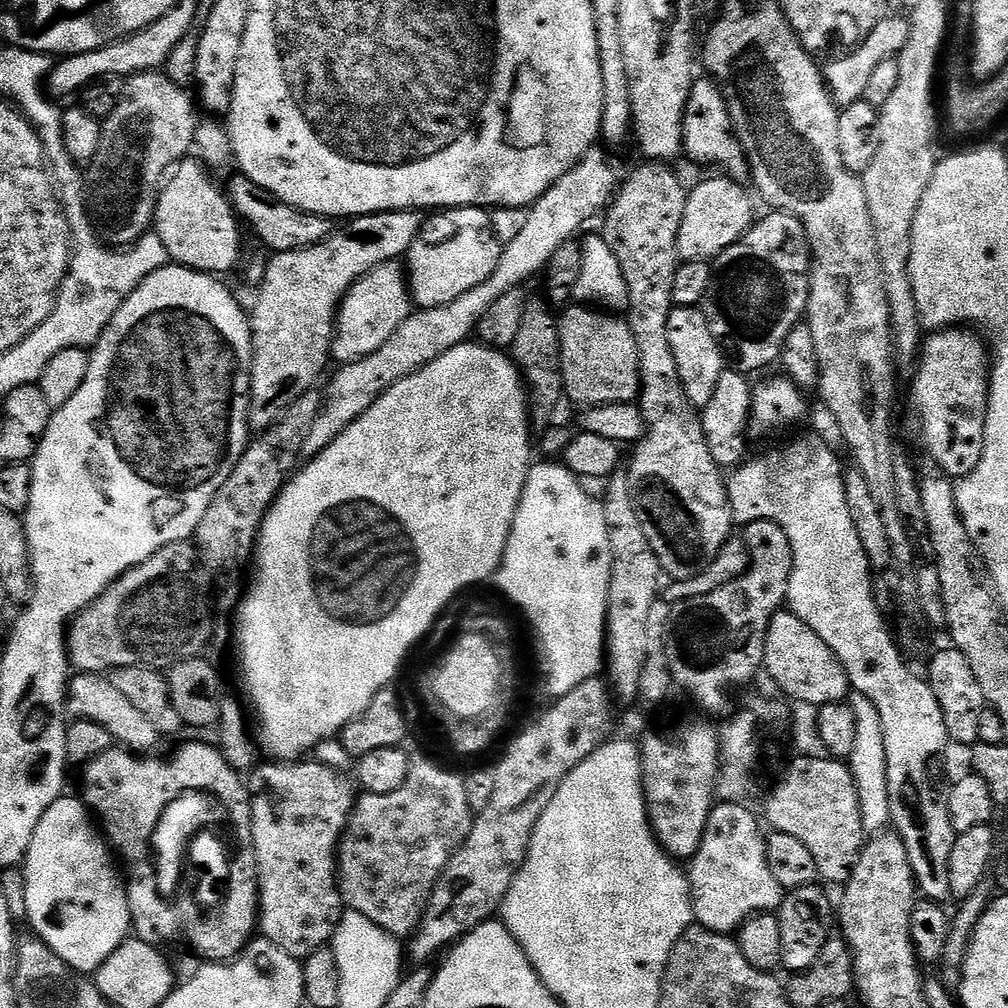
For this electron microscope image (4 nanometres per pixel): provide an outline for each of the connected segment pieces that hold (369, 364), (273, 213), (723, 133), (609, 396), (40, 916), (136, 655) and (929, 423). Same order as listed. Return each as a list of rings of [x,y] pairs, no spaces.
[[[593,146],[566,175],[550,186],[550,190],[546,190],[546,194],[542,194],[542,198],[530,205],[525,228],[514,237],[514,242],[501,247],[498,266],[494,266],[494,274],[490,274],[486,282],[474,286],[474,290],[466,290],[462,298],[454,298],[454,302],[446,302],[446,306],[413,311],[406,322],[402,322],[402,326],[398,326],[398,330],[394,330],[394,334],[390,334],[390,338],[374,350],[374,354],[366,354],[337,367],[328,384],[322,410],[314,420],[314,426],[310,426],[306,442],[302,442],[305,457],[322,454],[322,450],[326,450],[326,446],[330,446],[334,438],[346,430],[346,426],[362,418],[362,414],[366,414],[366,410],[370,410],[370,406],[374,406],[374,402],[378,402],[380,395],[390,390],[390,386],[422,370],[422,366],[434,362],[434,358],[442,358],[446,350],[454,350],[454,346],[465,343],[475,333],[482,314],[486,314],[486,310],[490,310],[502,294],[524,288],[531,276],[539,277],[547,269],[550,258],[554,258],[554,250],[573,239],[577,235],[575,232],[587,220],[594,219],[596,215],[597,219],[607,209],[617,191],[618,176],[616,180],[616,172],[603,150],[603,147]]]
[[[236,174],[236,177],[226,184],[226,195],[233,212],[245,225],[252,227],[252,232],[269,248],[269,253],[297,252],[310,246],[318,246],[337,231],[338,224],[335,219],[325,218],[313,212],[303,212],[291,208],[265,188],[260,188],[250,177]]]
[[[711,78],[697,79],[692,85],[692,93],[684,111],[684,147],[700,164],[717,164],[721,173],[741,182],[749,179],[748,158],[732,131],[732,119],[728,117],[728,107],[724,95],[715,80]]]
[[[591,306],[572,307],[565,307],[558,316],[565,397],[580,404],[581,409],[633,403],[640,395],[640,359],[634,330],[619,315]]]
[[[71,794],[57,798],[42,814],[38,830],[28,847],[28,853],[22,861],[22,873],[25,882],[27,923],[32,923],[31,931],[47,942],[50,950],[62,958],[69,969],[95,973],[97,968],[118,950],[123,940],[129,939],[132,932],[132,919],[128,909],[128,889],[125,881],[120,881],[117,861],[112,861],[110,844],[102,835],[101,829],[94,823],[90,809],[83,799],[76,800]]]
[[[179,540],[162,546],[146,562],[124,572],[96,599],[91,606],[82,609],[75,620],[68,625],[68,662],[77,673],[95,672],[111,674],[116,668],[142,666],[167,670],[183,660],[195,660],[200,652],[212,640],[211,603],[204,608],[192,608],[192,604],[176,604],[176,600],[188,600],[192,592],[200,596],[200,588],[210,584],[208,572],[202,566],[199,551],[195,543]]]
[[[953,326],[943,330],[936,330],[931,333],[932,336],[923,341],[922,347],[918,353],[918,365],[920,369],[916,372],[916,381],[912,384],[912,408],[916,411],[916,424],[920,427],[920,444],[924,447],[924,452],[937,464],[939,471],[949,478],[963,478],[973,472],[982,458],[982,446],[984,445],[984,431],[986,430],[986,414],[988,413],[988,382],[990,379],[990,352],[978,337],[972,333],[972,330],[965,330],[960,326]]]

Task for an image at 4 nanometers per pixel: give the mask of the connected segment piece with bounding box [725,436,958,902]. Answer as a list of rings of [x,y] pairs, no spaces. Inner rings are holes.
[[[800,436],[785,447],[780,446],[754,459],[752,457],[747,459],[744,464],[737,467],[729,475],[725,488],[727,490],[728,505],[731,506],[733,525],[743,528],[749,525],[750,522],[766,520],[781,526],[782,530],[785,531],[786,538],[790,541],[790,550],[794,554],[794,566],[790,570],[790,586],[788,587],[786,601],[787,611],[794,613],[802,622],[806,622],[806,626],[810,626],[810,630],[814,630],[814,634],[818,634],[818,638],[822,638],[822,642],[826,642],[826,646],[830,646],[830,650],[840,659],[841,666],[846,670],[851,691],[870,698],[870,702],[874,702],[874,706],[878,710],[878,718],[882,718],[882,738],[886,746],[886,778],[888,779],[888,793],[890,794],[891,827],[900,835],[906,846],[906,854],[910,856],[910,870],[914,872],[919,895],[926,900],[947,901],[950,896],[950,850],[954,850],[954,842],[958,834],[950,822],[948,788],[946,783],[944,784],[944,768],[940,765],[940,751],[946,746],[949,747],[950,744],[948,731],[946,730],[946,718],[942,718],[942,706],[938,706],[938,698],[934,698],[934,690],[928,685],[927,679],[923,675],[915,676],[908,669],[908,664],[904,661],[903,656],[905,653],[902,651],[901,645],[894,639],[893,633],[892,636],[888,633],[888,624],[884,621],[879,606],[876,605],[876,596],[872,593],[874,569],[871,562],[868,561],[866,550],[862,550],[858,530],[854,527],[854,520],[846,503],[844,466],[841,466],[837,454],[822,439],[816,436]]]

